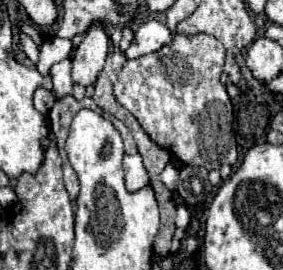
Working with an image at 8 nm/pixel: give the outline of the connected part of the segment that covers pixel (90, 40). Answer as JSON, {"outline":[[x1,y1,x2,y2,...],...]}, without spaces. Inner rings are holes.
{"outline":[[95,23,87,29,85,39,73,53,73,81,81,85,95,83,99,71,105,65,109,51,109,35,105,23]]}

